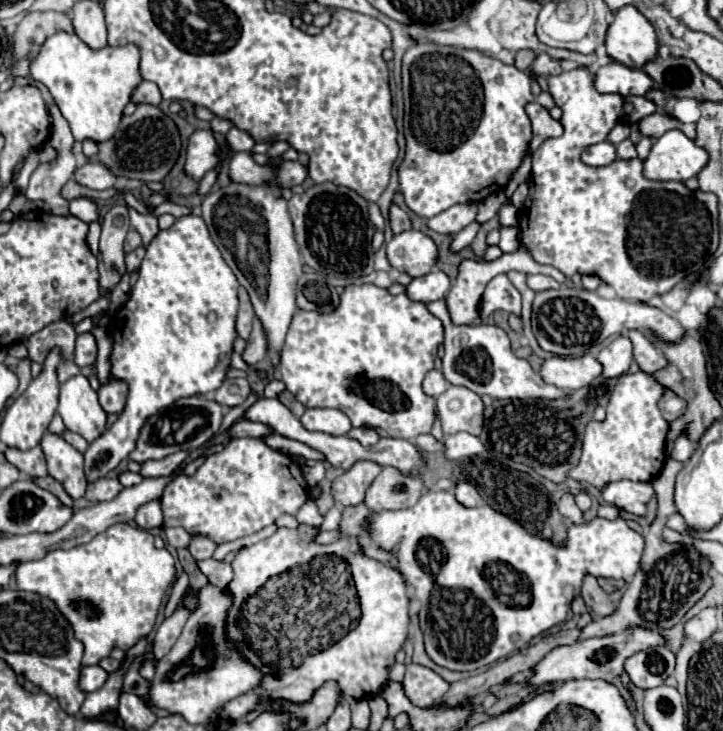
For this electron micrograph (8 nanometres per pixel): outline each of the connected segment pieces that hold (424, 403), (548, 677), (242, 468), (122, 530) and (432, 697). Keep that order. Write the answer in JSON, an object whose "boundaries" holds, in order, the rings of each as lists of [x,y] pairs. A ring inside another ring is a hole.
{"boundaries":[[[[348,285],[340,297],[340,305],[332,313],[316,313],[316,311],[302,311],[298,309],[294,313],[294,319],[290,323],[290,331],[286,335],[282,353],[280,353],[280,381],[284,381],[286,389],[304,405],[304,407],[332,407],[340,409],[348,415],[354,427],[372,427],[378,431],[380,437],[396,437],[396,439],[416,439],[422,433],[430,433],[430,427],[434,423],[434,405],[436,401],[422,391],[422,379],[428,371],[434,369],[434,359],[438,355],[438,347],[444,341],[444,327],[438,317],[434,317],[424,303],[412,301],[406,293],[402,295],[390,295],[388,289],[376,287],[376,285]]],[[[636,627],[624,633],[616,633],[612,637],[596,637],[596,639],[576,641],[574,645],[568,647],[556,647],[540,663],[532,667],[532,677],[528,679],[528,685],[544,687],[548,683],[570,681],[570,679],[604,679],[610,683],[612,679],[622,675],[622,665],[630,655],[648,649],[656,643],[662,643],[662,637],[656,631]]],[[[230,439],[220,451],[210,455],[194,475],[176,477],[160,499],[164,527],[184,527],[190,535],[204,535],[216,545],[252,535],[280,515],[296,515],[308,501],[308,483],[296,459],[268,447],[262,439]]],[[[116,523],[106,531],[98,533],[92,541],[76,545],[72,549],[54,549],[46,557],[38,561],[20,563],[16,569],[16,585],[20,591],[32,591],[40,597],[46,597],[56,603],[62,617],[72,625],[74,637],[84,645],[82,665],[98,665],[100,659],[108,657],[114,647],[128,651],[142,637],[148,637],[154,629],[158,609],[162,605],[162,597],[166,589],[176,579],[174,557],[168,549],[156,549],[152,533],[132,525],[132,523]]],[[[410,663],[410,665],[406,665],[406,675],[404,675],[402,687],[404,687],[406,697],[412,701],[412,705],[430,707],[432,703],[442,699],[442,695],[448,691],[450,685],[432,669]]]]}

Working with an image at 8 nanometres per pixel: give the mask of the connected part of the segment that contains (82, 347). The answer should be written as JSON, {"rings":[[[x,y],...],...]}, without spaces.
{"rings":[[[82,333],[76,339],[74,349],[74,363],[82,369],[86,365],[92,365],[96,361],[96,339],[92,333]]]}

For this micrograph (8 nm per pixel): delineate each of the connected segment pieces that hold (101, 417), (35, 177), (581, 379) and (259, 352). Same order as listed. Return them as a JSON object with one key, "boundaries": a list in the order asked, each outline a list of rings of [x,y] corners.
{"boundaries":[[[[80,373],[60,385],[58,413],[66,429],[82,435],[88,443],[106,431],[106,413],[98,405],[98,395]]],[[[56,105],[48,107],[48,113],[50,113],[50,123],[52,123],[52,137],[50,137],[48,145],[54,147],[56,159],[38,165],[38,169],[30,177],[30,185],[28,185],[26,193],[24,193],[24,197],[28,201],[42,201],[44,209],[48,213],[52,213],[52,215],[68,215],[68,201],[60,195],[60,191],[74,177],[74,171],[76,171],[76,157],[72,155],[74,137],[72,137],[72,131],[68,127],[68,121],[64,121],[64,117],[62,117],[62,113],[58,111]]],[[[594,355],[584,357],[550,357],[542,365],[542,379],[566,391],[590,385],[602,373],[602,365]]],[[[256,317],[254,319],[254,329],[252,329],[252,335],[248,339],[248,347],[244,351],[244,361],[250,363],[250,365],[256,365],[258,361],[262,361],[268,353],[268,337],[264,333],[264,327],[260,325],[260,319]]]]}

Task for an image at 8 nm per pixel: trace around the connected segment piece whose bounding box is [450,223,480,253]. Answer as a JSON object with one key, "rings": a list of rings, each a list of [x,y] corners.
{"rings":[[[470,223],[470,225],[464,227],[460,233],[456,233],[456,235],[454,235],[454,241],[452,241],[452,245],[450,245],[450,251],[452,251],[452,253],[458,253],[458,251],[466,249],[466,247],[472,243],[472,239],[476,237],[476,231],[478,231],[478,229],[480,229],[478,223]]]}

